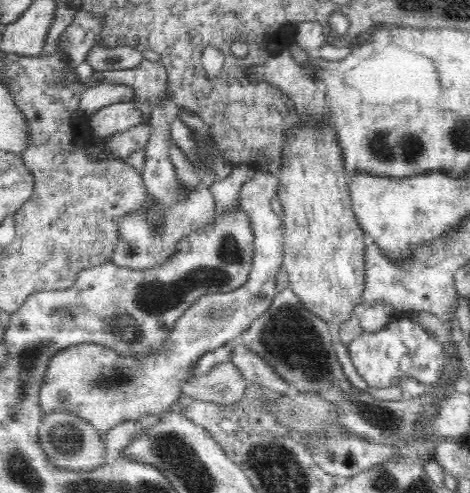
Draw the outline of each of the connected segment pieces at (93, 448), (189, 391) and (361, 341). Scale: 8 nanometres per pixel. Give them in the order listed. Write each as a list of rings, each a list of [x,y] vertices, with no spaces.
[[[52,411],[43,415],[38,438],[46,456],[57,466],[71,471],[84,471],[104,466],[106,447],[100,434],[90,422],[68,411]]]
[[[231,362],[220,363],[205,376],[186,382],[183,395],[194,400],[232,404],[244,398],[247,381]]]
[[[396,313],[384,328],[360,334],[349,342],[347,349],[360,377],[374,389],[398,389],[399,381],[406,377],[416,379],[420,385],[432,386],[445,372],[446,352],[442,343],[432,338],[407,313]]]

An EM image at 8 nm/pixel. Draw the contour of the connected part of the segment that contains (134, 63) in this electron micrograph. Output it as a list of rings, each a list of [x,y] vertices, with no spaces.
[[[96,40],[92,50],[88,52],[86,62],[96,71],[136,70],[143,61],[142,53],[129,46],[103,46]]]

